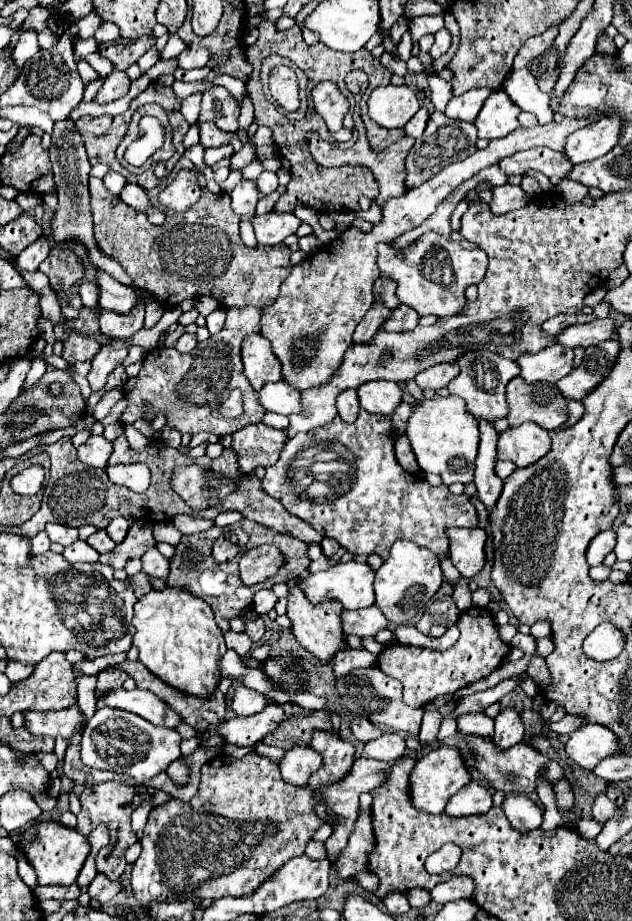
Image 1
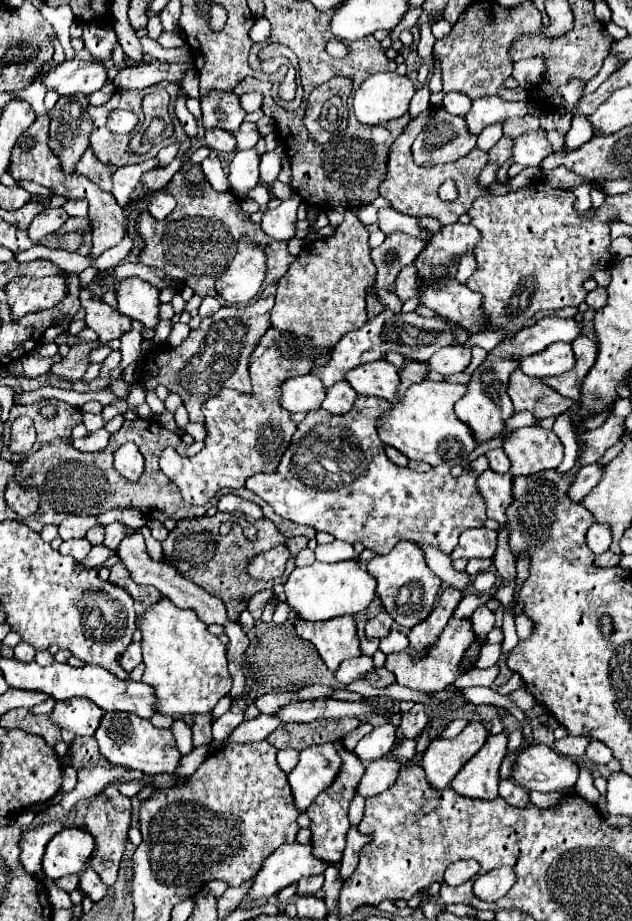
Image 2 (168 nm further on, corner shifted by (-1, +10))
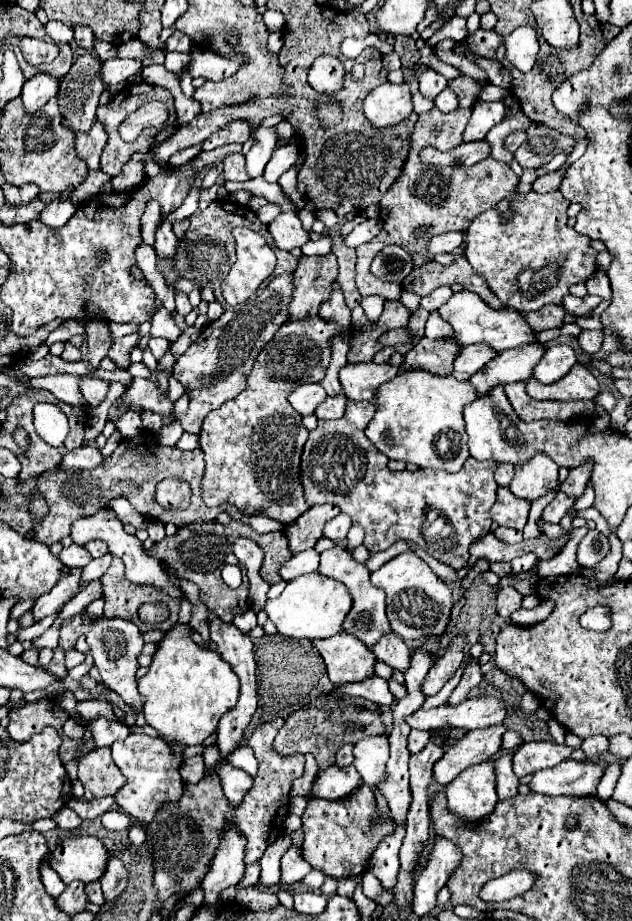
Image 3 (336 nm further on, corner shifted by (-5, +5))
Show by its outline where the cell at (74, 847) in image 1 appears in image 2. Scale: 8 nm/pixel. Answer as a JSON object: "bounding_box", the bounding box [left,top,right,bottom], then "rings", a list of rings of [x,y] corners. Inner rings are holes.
{"bounding_box":[42,827,94,877],"rings":[[[66,827],[46,845],[42,867],[46,877],[80,873],[94,851],[94,837],[84,827]]]}

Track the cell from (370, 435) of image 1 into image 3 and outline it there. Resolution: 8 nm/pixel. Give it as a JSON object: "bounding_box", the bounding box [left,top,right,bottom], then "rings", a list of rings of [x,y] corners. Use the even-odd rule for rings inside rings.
{"bounding_box":[302,400,496,570],"rings":[[[348,400],[340,420],[320,420],[304,444],[302,480],[308,504],[338,504],[366,532],[368,552],[380,552],[398,540],[418,542],[438,562],[454,570],[466,568],[470,546],[490,532],[490,508],[496,500],[496,462],[468,458],[460,472],[414,470],[390,472],[384,454],[376,452],[364,430],[374,416],[374,404]]]}

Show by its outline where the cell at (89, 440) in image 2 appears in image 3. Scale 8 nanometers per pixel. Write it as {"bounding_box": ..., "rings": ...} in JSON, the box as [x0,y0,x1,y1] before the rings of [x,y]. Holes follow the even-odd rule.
{"bounding_box":[60,446,102,472],"rings":[[[80,446],[72,452],[68,452],[64,458],[62,458],[62,464],[60,464],[60,470],[66,472],[66,470],[92,470],[92,468],[98,468],[102,464],[102,456],[100,456],[100,450],[98,448],[92,448],[92,446]]]}

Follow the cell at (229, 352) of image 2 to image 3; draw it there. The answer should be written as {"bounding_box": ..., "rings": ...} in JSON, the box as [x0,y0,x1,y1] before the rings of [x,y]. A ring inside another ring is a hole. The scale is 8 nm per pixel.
{"bounding_box":[174,274,292,434],"rings":[[[280,274],[258,292],[256,298],[244,302],[238,310],[226,310],[218,320],[208,324],[198,340],[174,364],[174,378],[190,392],[190,416],[184,416],[184,430],[198,434],[202,420],[210,410],[220,408],[226,400],[236,398],[246,388],[246,378],[264,344],[272,340],[276,330],[290,318],[288,304],[292,300],[292,274]]]}

